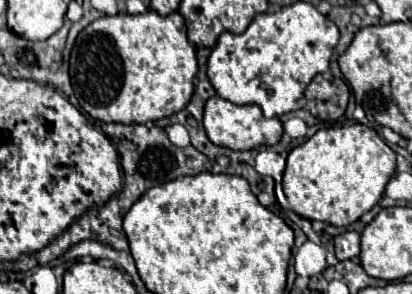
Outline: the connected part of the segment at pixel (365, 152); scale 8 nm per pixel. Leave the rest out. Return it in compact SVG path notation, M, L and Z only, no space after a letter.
M364 124L322 128L304 144L290 150L281 182L282 188L275 188L275 195L283 209L293 211L306 220L320 220L332 226L348 226L356 222L382 198L384 188L394 170L396 170L396 154L376 134L376 130Z

